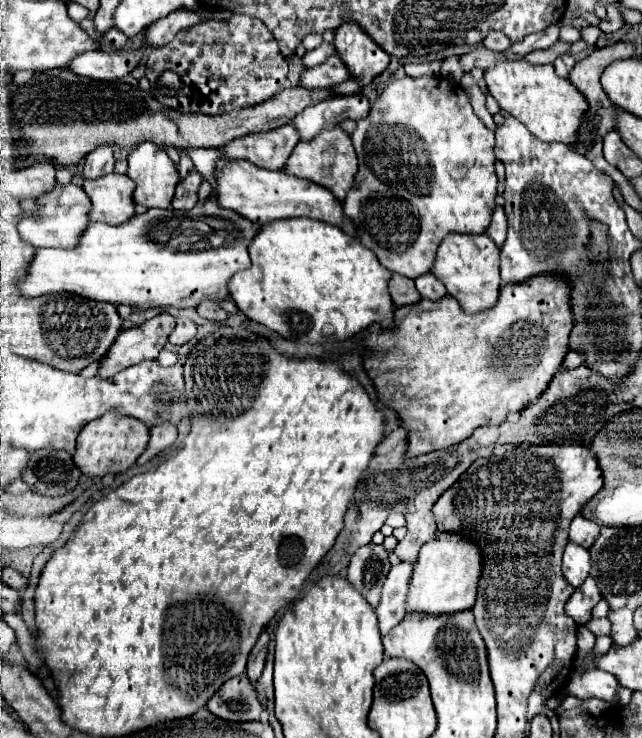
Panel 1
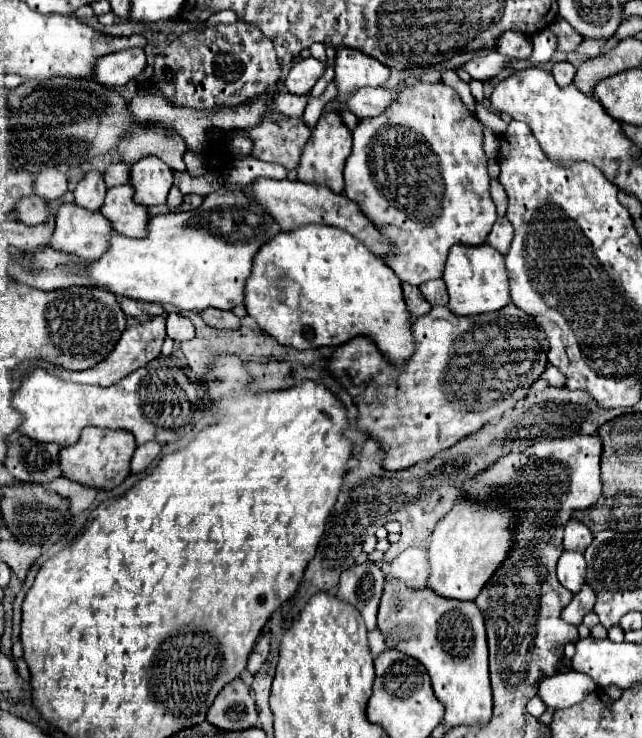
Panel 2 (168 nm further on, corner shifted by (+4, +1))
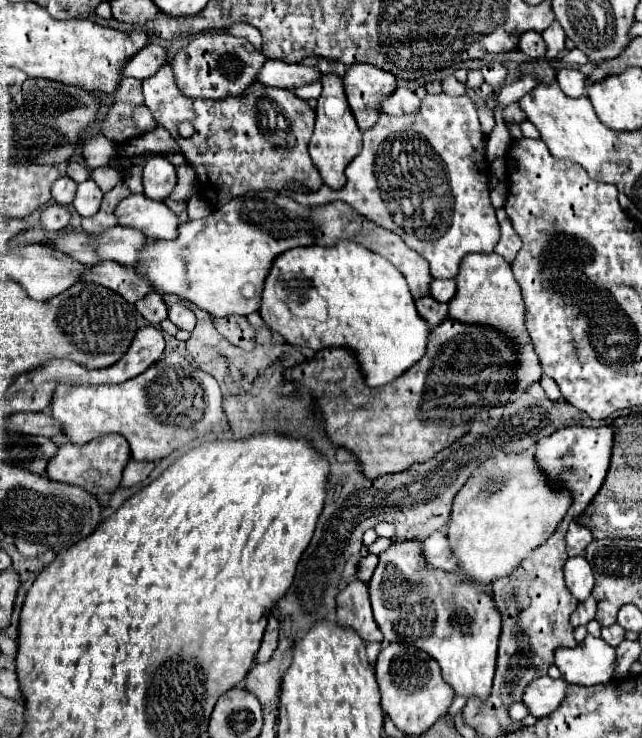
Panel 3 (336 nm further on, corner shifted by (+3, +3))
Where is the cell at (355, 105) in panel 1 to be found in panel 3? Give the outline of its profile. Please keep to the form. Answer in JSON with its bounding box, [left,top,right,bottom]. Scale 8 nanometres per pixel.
[377,87,419,115]

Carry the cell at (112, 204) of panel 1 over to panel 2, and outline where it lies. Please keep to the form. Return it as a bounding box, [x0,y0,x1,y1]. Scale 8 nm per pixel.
[100,185,148,237]

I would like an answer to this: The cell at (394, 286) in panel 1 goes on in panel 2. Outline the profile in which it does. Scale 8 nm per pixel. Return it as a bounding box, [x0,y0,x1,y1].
[402,283,432,319]

